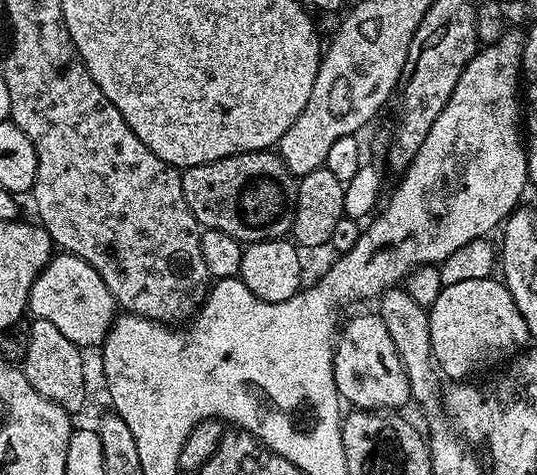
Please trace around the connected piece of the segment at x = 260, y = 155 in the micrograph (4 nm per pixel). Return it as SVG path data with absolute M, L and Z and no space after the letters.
M268 149L232 154L207 164L184 167L180 175L183 200L187 200L187 208L195 216L198 226L207 230L227 232L227 236L242 244L285 238L292 231L298 179L285 167L285 161L281 159L280 153Z

